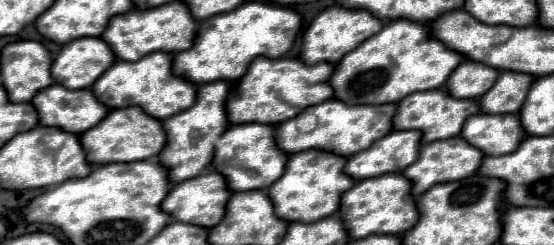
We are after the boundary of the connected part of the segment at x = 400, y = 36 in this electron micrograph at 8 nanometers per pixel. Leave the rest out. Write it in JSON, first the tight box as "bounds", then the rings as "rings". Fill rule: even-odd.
{"bounds":[329,20,459,104],"rings":[[[393,20],[391,24],[385,22],[381,32],[343,56],[335,64],[329,84],[333,88],[333,98],[345,104],[397,104],[411,92],[443,88],[459,60],[459,52],[445,48],[439,40],[429,36],[427,24]]]}

